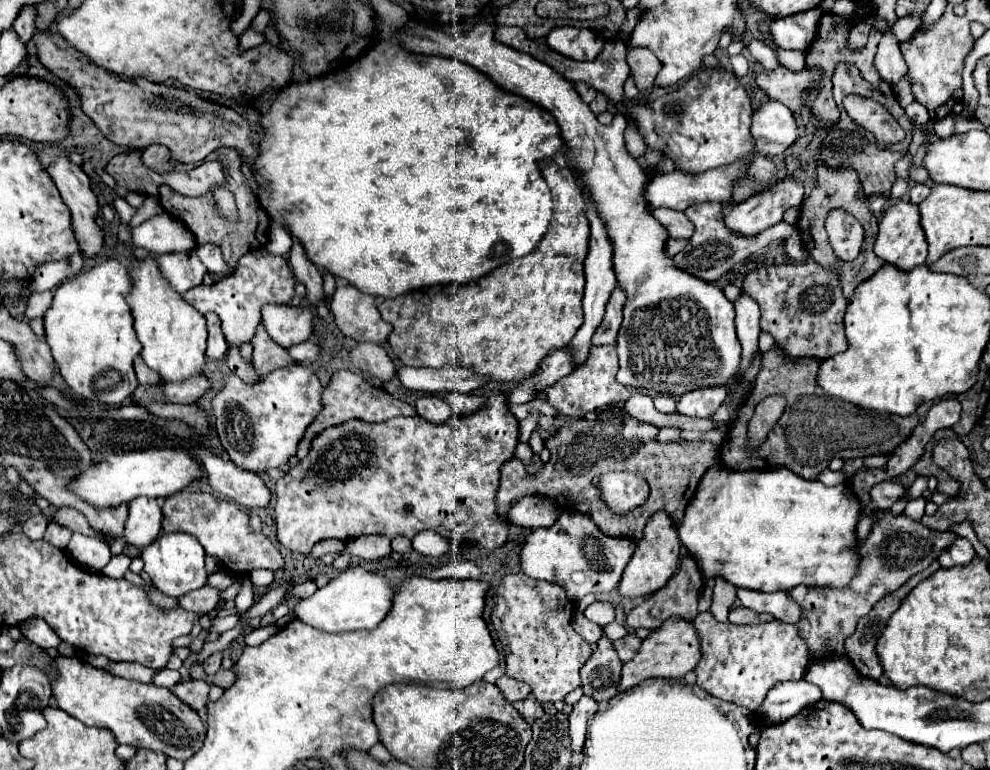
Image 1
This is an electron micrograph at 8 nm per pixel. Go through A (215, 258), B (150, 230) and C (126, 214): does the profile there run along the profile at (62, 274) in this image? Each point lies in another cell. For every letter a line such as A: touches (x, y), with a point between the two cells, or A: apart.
A: apart
B: apart
C: apart

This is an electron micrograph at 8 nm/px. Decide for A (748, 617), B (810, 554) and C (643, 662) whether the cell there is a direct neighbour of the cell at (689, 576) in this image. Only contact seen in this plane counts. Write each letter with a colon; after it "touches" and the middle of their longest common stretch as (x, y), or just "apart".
A: apart
B: touches (697, 566)
C: touches (672, 616)

